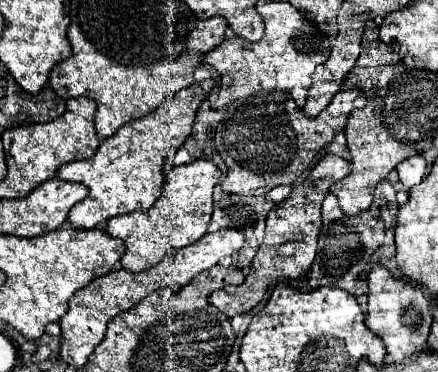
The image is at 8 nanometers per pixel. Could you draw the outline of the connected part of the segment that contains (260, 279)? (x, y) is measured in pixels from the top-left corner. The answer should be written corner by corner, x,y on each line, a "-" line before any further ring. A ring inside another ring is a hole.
329,154
309,172
307,180
293,186
289,198
283,204
275,206
267,216
265,238
251,264
250,274
255,273
255,276
247,276
241,286
228,286
216,290
210,295
209,304
231,319
237,314
255,308
263,300
265,292
271,288
270,285
285,280
295,280
307,274
315,260
317,238
321,232
321,202
329,194
329,188
335,182
343,180
347,174
349,174
349,162

